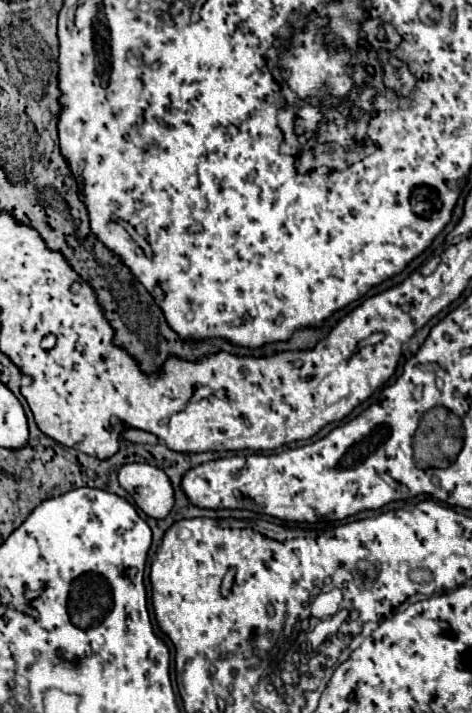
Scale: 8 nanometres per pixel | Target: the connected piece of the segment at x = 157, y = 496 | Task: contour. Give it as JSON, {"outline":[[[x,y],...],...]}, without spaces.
{"outline":[[[127,464],[119,470],[119,484],[151,518],[163,520],[175,502],[169,476],[149,464]]]}

